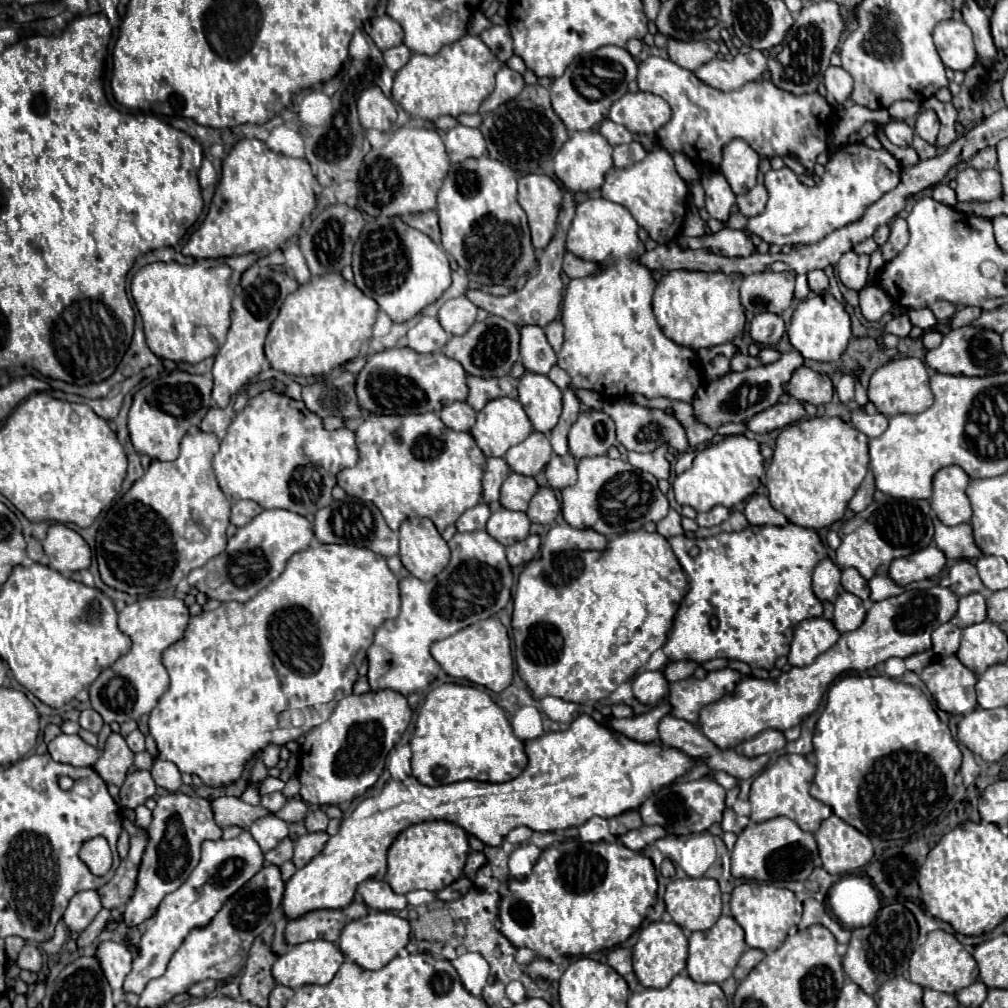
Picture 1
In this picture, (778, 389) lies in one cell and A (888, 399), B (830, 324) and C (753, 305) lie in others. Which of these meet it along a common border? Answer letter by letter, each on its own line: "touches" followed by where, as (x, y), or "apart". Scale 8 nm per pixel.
A: apart
B: touches (798, 352)
C: apart

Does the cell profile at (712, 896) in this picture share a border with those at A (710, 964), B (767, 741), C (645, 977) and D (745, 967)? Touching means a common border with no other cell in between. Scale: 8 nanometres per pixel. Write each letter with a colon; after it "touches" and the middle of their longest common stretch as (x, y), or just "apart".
A: touches (706, 928)
B: apart
C: touches (680, 927)
D: apart

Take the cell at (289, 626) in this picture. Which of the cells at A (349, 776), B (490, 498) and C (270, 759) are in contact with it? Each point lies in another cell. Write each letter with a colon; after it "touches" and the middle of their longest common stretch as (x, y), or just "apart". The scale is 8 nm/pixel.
A: touches (331, 713)
B: apart
C: touches (270, 744)

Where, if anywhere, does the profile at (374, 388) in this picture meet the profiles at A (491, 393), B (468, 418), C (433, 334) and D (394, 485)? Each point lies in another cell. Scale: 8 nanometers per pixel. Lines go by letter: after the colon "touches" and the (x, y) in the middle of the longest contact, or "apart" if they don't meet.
A: touches (467, 388)
B: touches (450, 404)
C: touches (420, 352)
D: touches (402, 414)

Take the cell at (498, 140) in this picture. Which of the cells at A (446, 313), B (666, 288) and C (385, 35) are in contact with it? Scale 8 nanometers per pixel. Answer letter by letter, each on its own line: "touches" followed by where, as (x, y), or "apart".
A: apart
B: apart
C: apart

